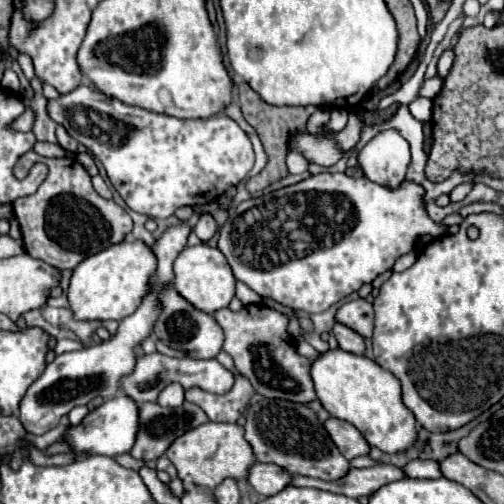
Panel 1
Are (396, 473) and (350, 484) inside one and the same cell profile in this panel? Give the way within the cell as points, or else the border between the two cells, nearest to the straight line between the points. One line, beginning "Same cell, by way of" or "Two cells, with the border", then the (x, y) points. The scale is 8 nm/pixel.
Same cell, by way of (382, 473), (370, 483)

